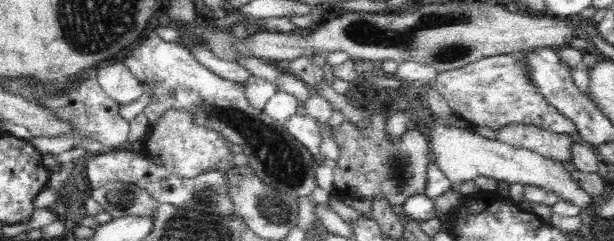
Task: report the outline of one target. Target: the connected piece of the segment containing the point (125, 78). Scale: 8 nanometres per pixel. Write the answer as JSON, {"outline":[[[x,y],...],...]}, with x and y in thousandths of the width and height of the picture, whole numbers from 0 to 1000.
{"outline":[[[195,249],[156,286],[155,311],[171,386],[195,436],[217,432],[235,386],[233,344]]]}

